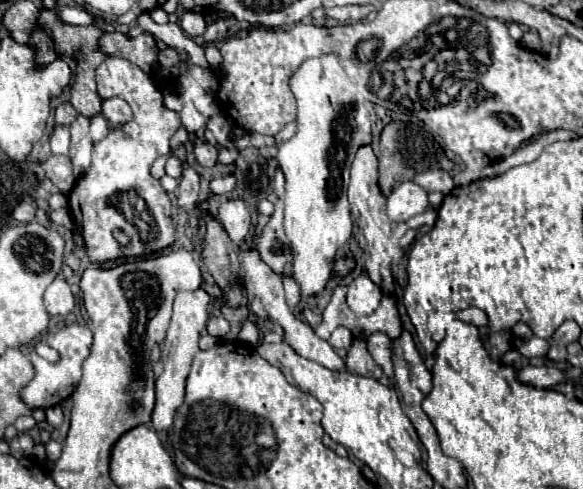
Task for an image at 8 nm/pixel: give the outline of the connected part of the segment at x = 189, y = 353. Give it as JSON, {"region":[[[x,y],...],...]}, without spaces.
{"region":[[[203,289],[181,291],[175,297],[171,325],[167,329],[167,337],[165,337],[165,343],[163,343],[163,349],[161,349],[161,361],[165,365],[165,371],[157,379],[157,389],[155,389],[157,391],[157,403],[155,403],[155,413],[151,417],[151,423],[153,423],[153,427],[157,431],[171,429],[173,415],[175,415],[177,407],[183,403],[183,397],[185,397],[185,379],[189,375],[193,355],[199,351],[197,341],[201,337],[203,327],[207,325],[207,317],[209,317],[207,315],[207,307],[209,307],[209,301],[211,301],[211,297]]]}

